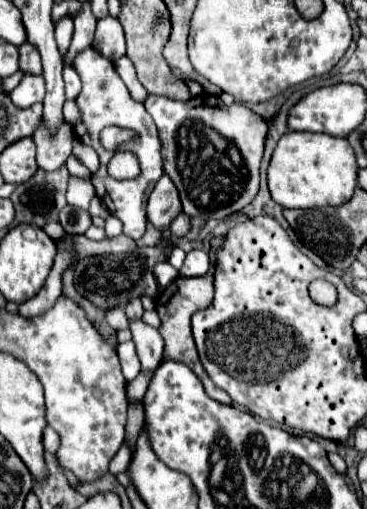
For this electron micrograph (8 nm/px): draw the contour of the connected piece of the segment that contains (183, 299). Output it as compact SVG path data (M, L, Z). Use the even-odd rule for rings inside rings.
M212 250L212 252L209 252L209 255L210 270L208 270L204 276L178 276L170 286L166 286L166 288L160 292L162 300L160 300L160 296L156 298L156 310L158 310L160 320L162 320L162 324L160 324L158 330L160 330L160 336L164 338L164 358L166 358L166 360L178 360L178 362L188 364L188 366L196 372L196 376L202 380L204 390L206 390L206 394L208 394L210 398L214 398L214 400L218 400L218 402L222 402L222 404L232 404L230 396L228 396L224 390L216 388L214 382L208 378L206 370L202 368L200 358L198 358L198 352L196 352L196 346L194 346L192 330L190 330L190 318L192 318L192 314L194 314L196 310L206 308L206 306L212 302L212 298L214 298L214 286L212 286L212 282L214 282L214 264L216 264L216 254L214 254L214 250Z

